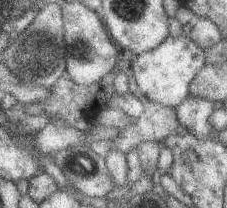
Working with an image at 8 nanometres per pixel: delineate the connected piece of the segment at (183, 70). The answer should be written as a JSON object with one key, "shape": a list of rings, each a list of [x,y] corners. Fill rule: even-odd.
{"shape":[[[182,34],[177,37],[168,35],[156,48],[138,53],[135,61],[123,68],[130,77],[132,89],[140,98],[174,108],[188,96],[190,81],[204,65],[204,50]]]}

